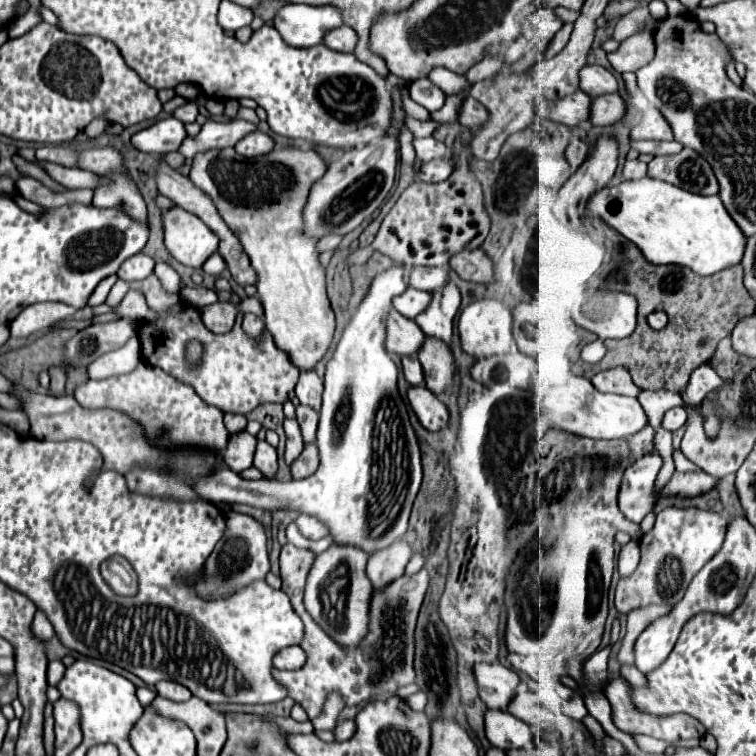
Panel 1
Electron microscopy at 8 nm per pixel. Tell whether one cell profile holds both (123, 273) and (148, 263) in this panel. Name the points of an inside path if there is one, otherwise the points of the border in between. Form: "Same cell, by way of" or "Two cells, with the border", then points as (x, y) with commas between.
Same cell, by way of (133, 273)

